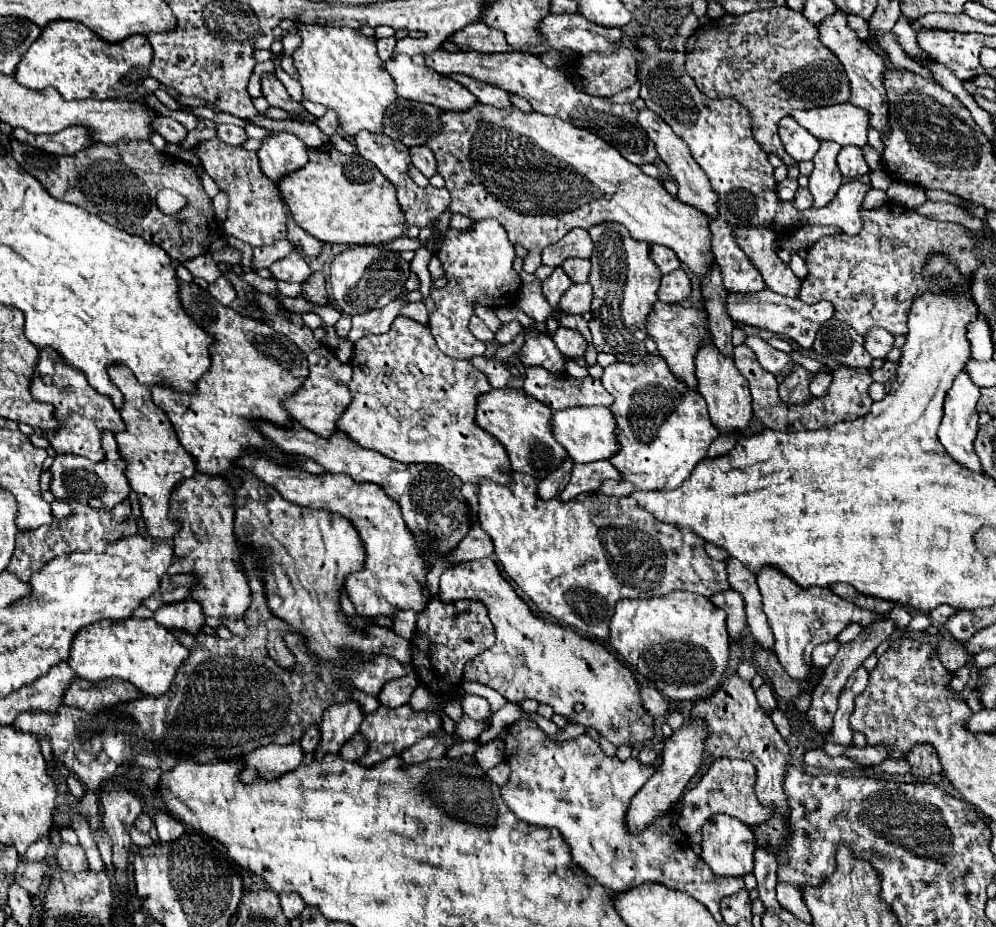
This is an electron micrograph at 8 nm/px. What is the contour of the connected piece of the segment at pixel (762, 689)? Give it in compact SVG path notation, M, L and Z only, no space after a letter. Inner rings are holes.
M768 681L756 689L756 697L758 697L760 705L762 705L766 711L774 711L774 709L776 709L776 697L774 697L772 685L768 685Z

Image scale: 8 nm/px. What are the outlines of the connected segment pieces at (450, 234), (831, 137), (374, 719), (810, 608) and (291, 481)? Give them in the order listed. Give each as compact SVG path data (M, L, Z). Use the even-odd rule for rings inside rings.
M484 219L476 221L466 231L446 229L440 239L440 249L436 253L444 267L444 275L448 279L448 287L440 291L430 291L430 297L436 305L434 313L430 313L428 327L440 347L442 353L456 359L470 359L476 355L484 355L486 346L472 337L468 331L468 319L474 315L472 301L476 299L482 305L510 305L516 301L516 293L520 289L520 277L512 269L514 247L508 241L506 231L498 221ZM506 279L506 281L502 281ZM502 281L502 287L498 287Z
M852 103L796 111L792 117L820 141L834 141L842 147L864 147L868 143L868 111L854 107Z
M402 705L398 709L378 707L374 713L368 713L360 725L360 733L370 743L368 753L360 759L360 763L366 767L372 767L376 763L384 761L386 757L398 755L404 749L412 747L416 741L428 737L432 731L440 729L440 725L442 725L442 717L436 711L414 711L410 705Z
M764 567L758 575L758 587L762 593L764 613L768 615L768 625L776 639L776 657L784 671L792 679L808 679L810 667L812 667L812 651L816 645L832 641L848 623L860 623L870 625L876 619L882 619L886 615L876 615L872 611L864 611L856 607L854 603L838 597L832 593L832 589L800 589L792 579L784 577L778 569Z
M244 455L236 461L236 467L256 475L264 483L272 485L286 501L308 507L334 511L346 517L358 531L366 561L364 567L344 579L344 591L356 607L356 613L362 617L390 615L394 609L414 609L420 611L426 607L430 593L426 585L426 565L420 557L420 549L414 543L410 529L404 525L400 505L392 501L378 485L374 483L356 483L344 473L322 473L312 475L300 467L286 467L276 461Z

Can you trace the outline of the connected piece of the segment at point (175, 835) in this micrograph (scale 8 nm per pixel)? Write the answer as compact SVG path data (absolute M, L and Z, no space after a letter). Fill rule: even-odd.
M164 811L156 815L154 825L156 825L156 829L158 829L160 843L172 843L172 841L178 841L180 837L186 835L184 823L176 821L170 813L164 813Z

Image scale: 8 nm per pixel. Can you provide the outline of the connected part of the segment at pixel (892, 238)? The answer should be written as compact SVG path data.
M892 201L878 209L862 209L862 217L864 217L864 227L858 235L846 235L846 233L826 235L808 249L806 267L810 275L802 283L802 289L800 289L800 299L804 303L830 301L834 305L834 317L848 323L860 335L868 333L874 327L882 327L890 331L892 335L906 335L906 317L910 313L912 301L930 289L920 275L920 269L930 253L936 251L946 257L952 257L952 261L958 263L958 269L964 275L968 273L968 277L972 277L972 273L980 265L974 253L974 239L958 223L930 221L914 213L912 209L892 203Z

